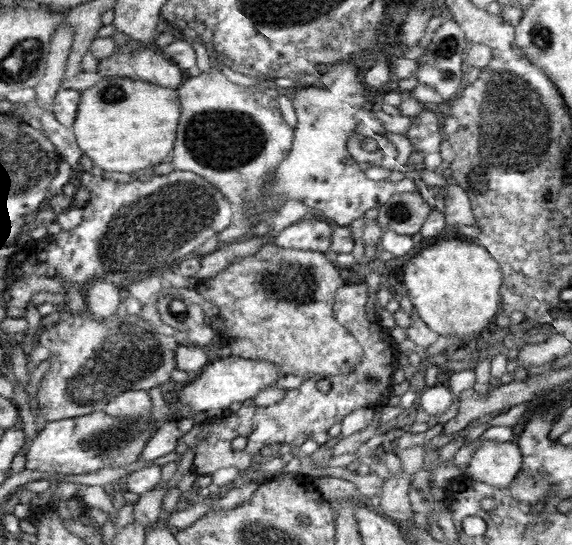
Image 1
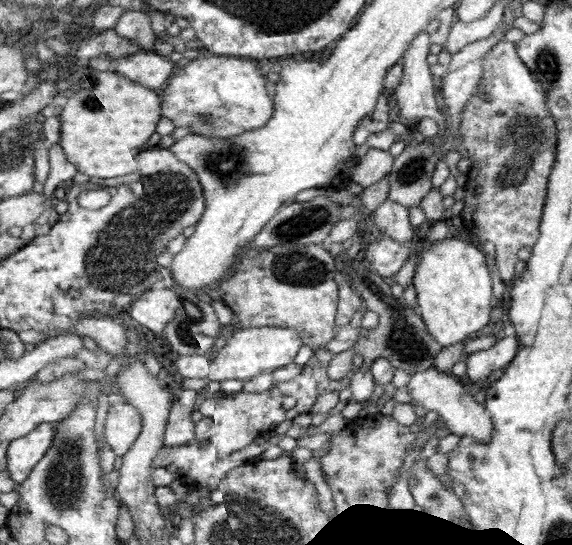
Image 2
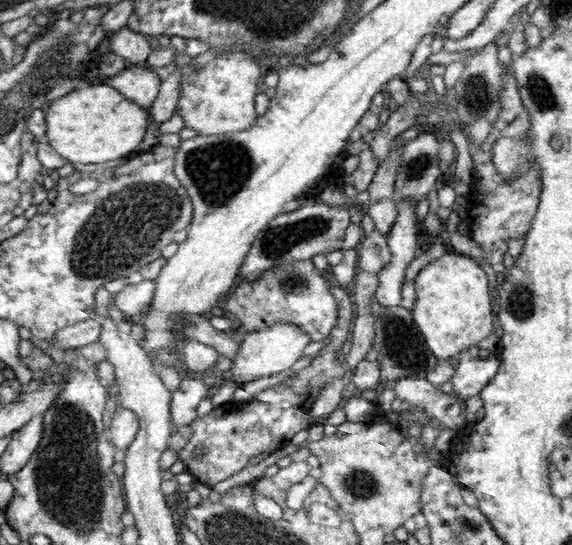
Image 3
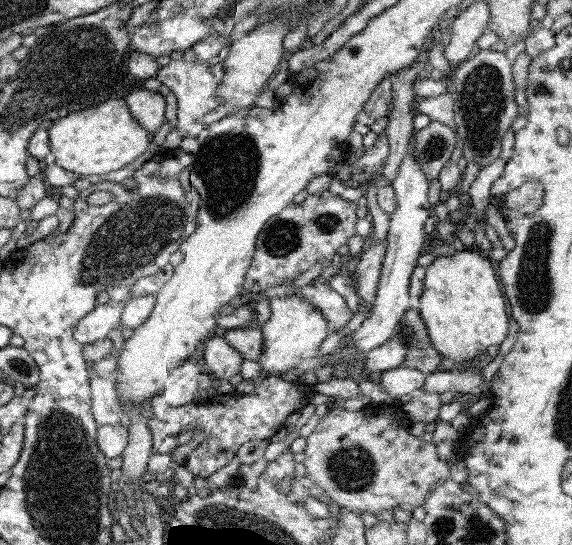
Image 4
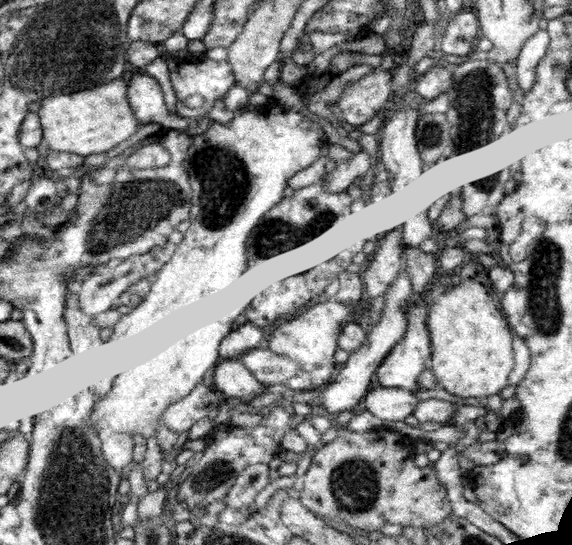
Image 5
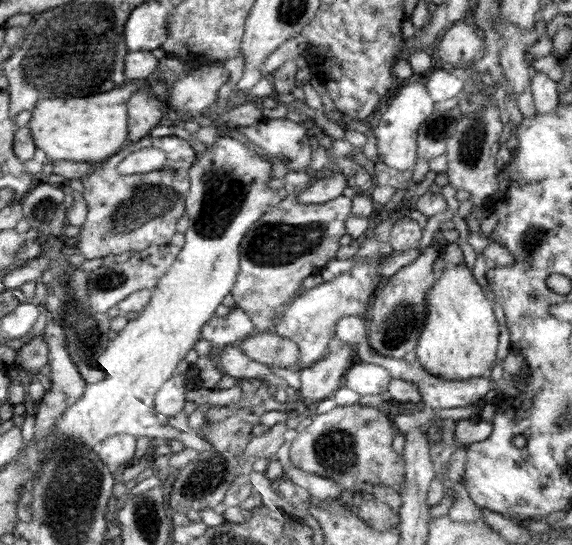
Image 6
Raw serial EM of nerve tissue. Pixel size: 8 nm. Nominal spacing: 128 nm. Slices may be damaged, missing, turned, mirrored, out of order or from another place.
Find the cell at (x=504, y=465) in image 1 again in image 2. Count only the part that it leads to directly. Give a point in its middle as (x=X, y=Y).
(x=439, y=393)

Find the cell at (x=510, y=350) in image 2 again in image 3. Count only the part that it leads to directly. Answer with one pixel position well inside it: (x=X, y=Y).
(x=473, y=374)

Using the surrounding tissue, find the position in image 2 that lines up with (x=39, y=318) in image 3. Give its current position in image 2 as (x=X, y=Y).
(x=34, y=326)

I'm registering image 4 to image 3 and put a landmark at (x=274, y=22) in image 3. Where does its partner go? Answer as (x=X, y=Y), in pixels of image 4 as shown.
(x=283, y=16)

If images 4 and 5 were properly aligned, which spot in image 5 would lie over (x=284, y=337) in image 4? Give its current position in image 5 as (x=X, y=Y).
(x=288, y=356)

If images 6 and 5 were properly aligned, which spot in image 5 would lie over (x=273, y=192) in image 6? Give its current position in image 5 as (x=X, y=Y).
(x=275, y=188)

